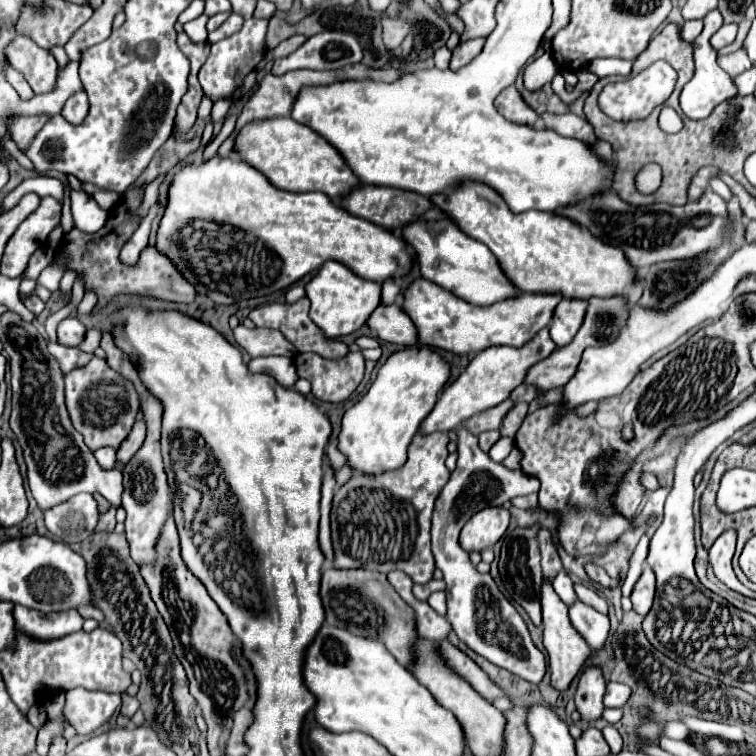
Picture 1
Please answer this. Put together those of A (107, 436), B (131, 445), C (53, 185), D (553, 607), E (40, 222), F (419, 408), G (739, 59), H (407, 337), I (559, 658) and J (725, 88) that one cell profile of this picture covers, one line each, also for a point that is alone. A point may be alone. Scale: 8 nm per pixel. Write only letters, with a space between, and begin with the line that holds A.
A
B
C
D I
E
F
G
H
J

